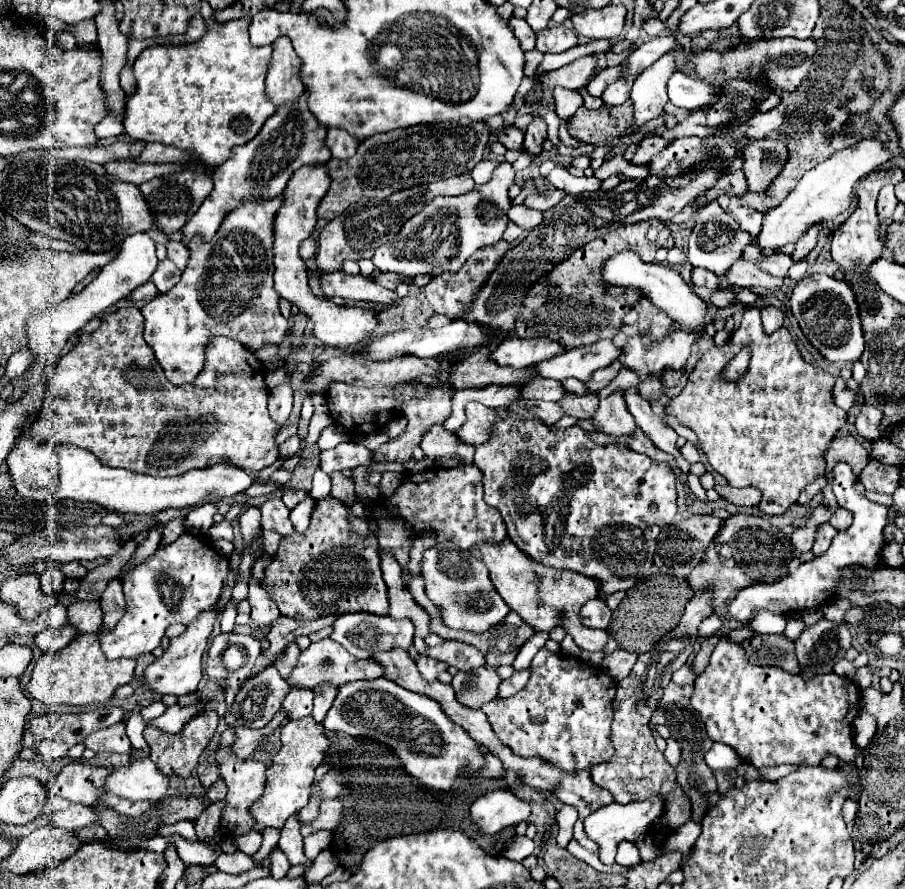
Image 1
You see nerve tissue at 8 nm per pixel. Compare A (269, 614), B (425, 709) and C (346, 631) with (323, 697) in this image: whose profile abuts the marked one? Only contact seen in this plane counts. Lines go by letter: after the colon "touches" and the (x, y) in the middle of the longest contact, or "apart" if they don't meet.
A: apart
B: touches (331, 705)
C: apart

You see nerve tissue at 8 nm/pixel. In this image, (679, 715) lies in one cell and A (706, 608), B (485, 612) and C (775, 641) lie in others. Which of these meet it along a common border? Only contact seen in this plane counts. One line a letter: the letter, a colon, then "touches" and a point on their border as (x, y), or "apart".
A: touches (683, 791)
B: apart
C: apart

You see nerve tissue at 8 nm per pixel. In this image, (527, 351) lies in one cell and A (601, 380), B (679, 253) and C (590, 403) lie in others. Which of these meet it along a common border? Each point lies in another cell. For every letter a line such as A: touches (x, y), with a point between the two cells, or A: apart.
A: apart
B: apart
C: apart

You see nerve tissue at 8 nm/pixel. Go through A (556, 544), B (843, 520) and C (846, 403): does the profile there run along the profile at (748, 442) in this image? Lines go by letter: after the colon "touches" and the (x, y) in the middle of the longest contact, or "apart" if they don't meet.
A: apart
B: apart
C: touches (833, 400)

